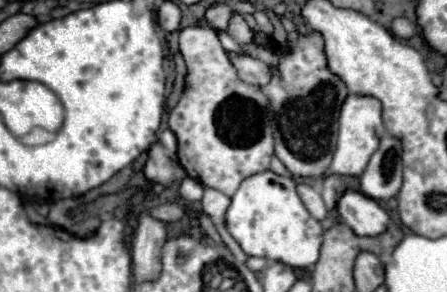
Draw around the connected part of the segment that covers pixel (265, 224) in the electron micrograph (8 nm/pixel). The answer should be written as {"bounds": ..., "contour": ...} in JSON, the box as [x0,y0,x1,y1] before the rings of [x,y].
{"bounds":[225,170,323,268],"contour":[[[265,170],[245,178],[231,198],[225,224],[247,256],[263,256],[271,262],[283,262],[295,268],[313,266],[319,258],[323,228],[303,206],[297,184],[289,176]]]}

